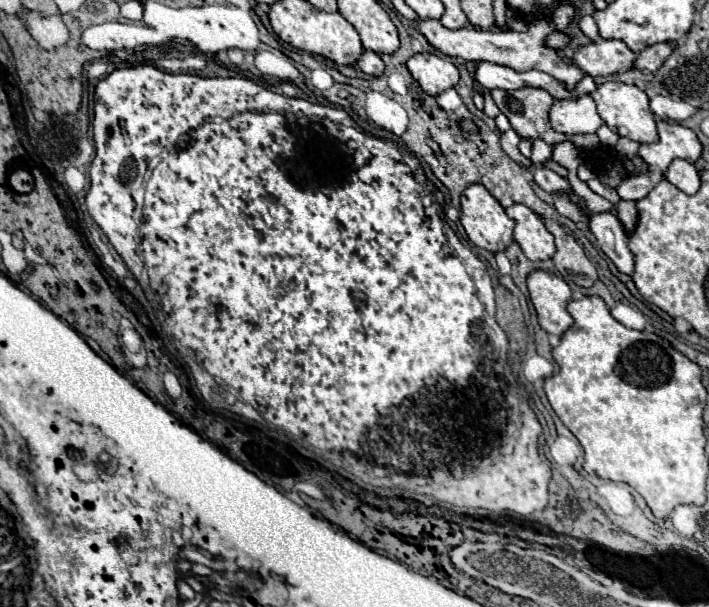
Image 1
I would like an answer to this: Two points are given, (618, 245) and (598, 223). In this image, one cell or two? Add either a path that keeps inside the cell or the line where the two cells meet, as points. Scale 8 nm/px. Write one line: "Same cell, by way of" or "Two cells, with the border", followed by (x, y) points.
Same cell, by way of (618, 241), (615, 226)

